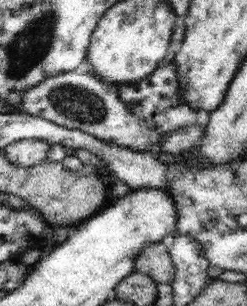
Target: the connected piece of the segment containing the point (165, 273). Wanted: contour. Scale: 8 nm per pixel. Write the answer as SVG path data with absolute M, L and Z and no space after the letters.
M160 241L146 245L136 255L134 271L148 275L156 284L172 284L175 266L168 252L168 244Z

